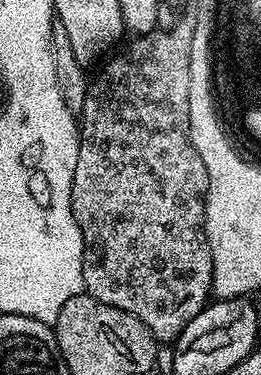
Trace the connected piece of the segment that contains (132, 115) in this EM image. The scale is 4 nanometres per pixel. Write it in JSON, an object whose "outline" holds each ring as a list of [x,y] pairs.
{"outline":[[[189,16],[185,24],[175,22],[170,28],[134,35],[133,41],[126,46],[125,52],[119,53],[118,56],[110,55],[104,61],[105,69],[97,77],[89,80],[87,98],[79,114],[81,145],[75,166],[75,178],[71,186],[71,206],[75,214],[75,222],[81,228],[85,243],[85,257],[83,258],[85,292],[96,300],[122,308],[135,318],[139,318],[139,322],[143,322],[143,326],[147,326],[147,330],[151,330],[151,334],[159,342],[176,341],[177,335],[185,329],[187,322],[191,322],[191,318],[195,318],[195,314],[202,312],[206,304],[210,303],[213,291],[213,259],[209,249],[209,240],[205,236],[205,195],[209,192],[209,175],[207,166],[203,166],[203,158],[199,158],[199,150],[195,150],[189,137],[188,96],[191,90],[191,77],[188,74],[188,68],[191,62],[194,30],[193,16]]]}

